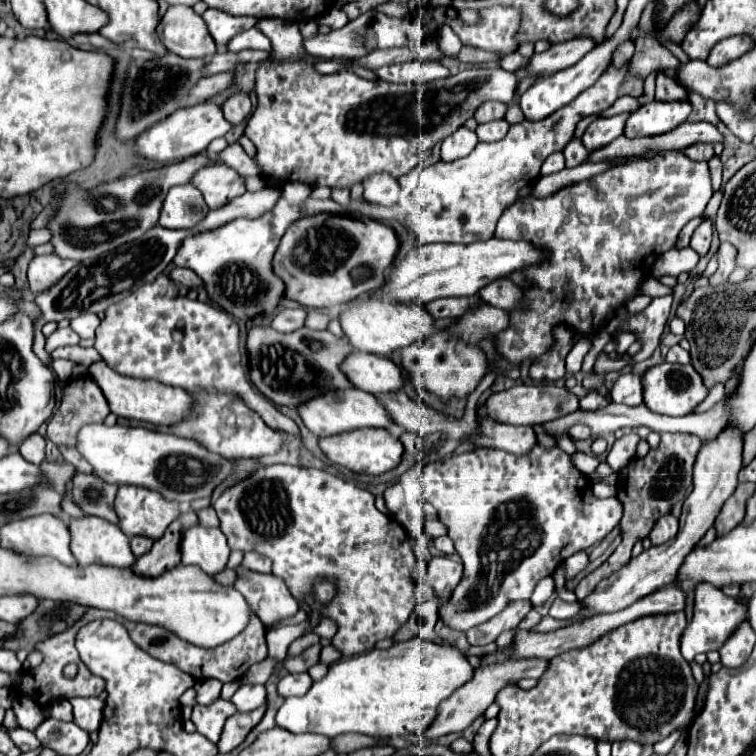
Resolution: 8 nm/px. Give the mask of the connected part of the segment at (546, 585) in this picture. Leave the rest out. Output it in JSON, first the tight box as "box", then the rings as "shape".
{"box":[530,576,554,606],"shape":[[[548,576],[546,580],[540,580],[540,582],[538,582],[538,586],[536,586],[536,590],[534,590],[530,602],[532,602],[534,606],[544,604],[544,602],[550,598],[552,590],[554,590],[554,580],[552,580],[552,576]]]}

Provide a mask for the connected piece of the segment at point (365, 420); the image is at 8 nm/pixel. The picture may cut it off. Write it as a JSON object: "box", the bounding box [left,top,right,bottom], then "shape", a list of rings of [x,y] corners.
{"box":[298,388,400,438],"shape":[[[352,388],[348,392],[328,392],[324,396],[318,396],[302,404],[298,412],[306,428],[320,438],[342,434],[342,432],[352,432],[352,430],[362,430],[362,428],[386,428],[390,432],[400,432],[400,428],[394,426],[394,420],[390,418],[386,408],[382,408],[380,400],[374,394],[362,392],[358,388]]]}

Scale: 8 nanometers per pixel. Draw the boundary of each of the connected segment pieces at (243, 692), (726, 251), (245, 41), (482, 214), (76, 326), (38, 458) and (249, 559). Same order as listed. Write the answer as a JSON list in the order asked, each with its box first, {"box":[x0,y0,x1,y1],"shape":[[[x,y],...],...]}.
[{"box":[232,684,266,712],"shape":[[[244,684],[232,696],[232,704],[238,712],[252,712],[266,704],[266,688],[262,684]]]},{"box":[710,242,736,284],"shape":[[[722,242],[716,254],[718,254],[718,270],[710,276],[710,284],[722,284],[732,274],[732,270],[736,268],[736,264],[734,264],[736,248],[732,244]]]},{"box":[228,28,272,52],"shape":[[[250,28],[238,36],[234,36],[234,40],[230,40],[228,48],[232,52],[240,52],[240,50],[246,50],[246,48],[252,48],[252,50],[266,50],[266,52],[272,52],[272,44],[270,40],[258,30],[258,28]]]},{"box":[302,64,642,244],"shape":[[[610,64],[610,68],[600,76],[600,80],[594,86],[590,86],[576,100],[566,104],[566,108],[560,108],[558,112],[550,114],[546,120],[538,120],[538,122],[524,120],[520,124],[510,126],[506,138],[492,144],[480,142],[466,158],[460,158],[454,162],[440,160],[428,168],[420,168],[416,190],[394,206],[370,204],[364,198],[362,200],[350,198],[350,204],[346,206],[338,204],[332,198],[328,200],[306,198],[302,204],[302,210],[306,216],[318,214],[318,212],[330,212],[330,214],[352,212],[352,214],[368,216],[374,220],[396,222],[402,228],[406,228],[420,244],[428,244],[428,242],[470,244],[474,240],[490,240],[490,236],[494,236],[494,228],[502,210],[518,198],[518,192],[528,185],[532,178],[540,176],[540,166],[544,158],[566,146],[566,142],[574,136],[576,124],[586,114],[596,114],[610,108],[616,102],[616,98],[624,94],[632,94],[632,96],[642,94],[642,80],[628,78],[626,72],[628,72],[628,64],[624,64],[620,70]]]},{"box":[70,312,100,338],"shape":[[[84,312],[82,316],[76,316],[70,320],[70,328],[80,336],[80,338],[94,338],[94,332],[100,324],[100,318],[96,314]]]},{"box":[19,433,46,465],"shape":[[[38,433],[30,435],[20,445],[19,451],[28,462],[40,465],[45,458],[46,440]]]},{"box":[242,552,272,574],"shape":[[[246,552],[246,554],[244,554],[244,560],[242,560],[242,566],[248,568],[248,570],[254,570],[254,572],[268,574],[272,562],[270,562],[266,556],[258,554],[258,552]]]}]

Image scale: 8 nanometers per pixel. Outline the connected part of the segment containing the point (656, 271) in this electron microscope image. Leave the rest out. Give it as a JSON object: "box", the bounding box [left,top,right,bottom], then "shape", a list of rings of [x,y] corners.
{"box":[650,246,698,278],"shape":[[[690,246],[686,248],[672,248],[664,252],[652,266],[650,274],[659,278],[664,275],[678,277],[682,272],[692,272],[698,264],[698,254],[692,252]]]}

